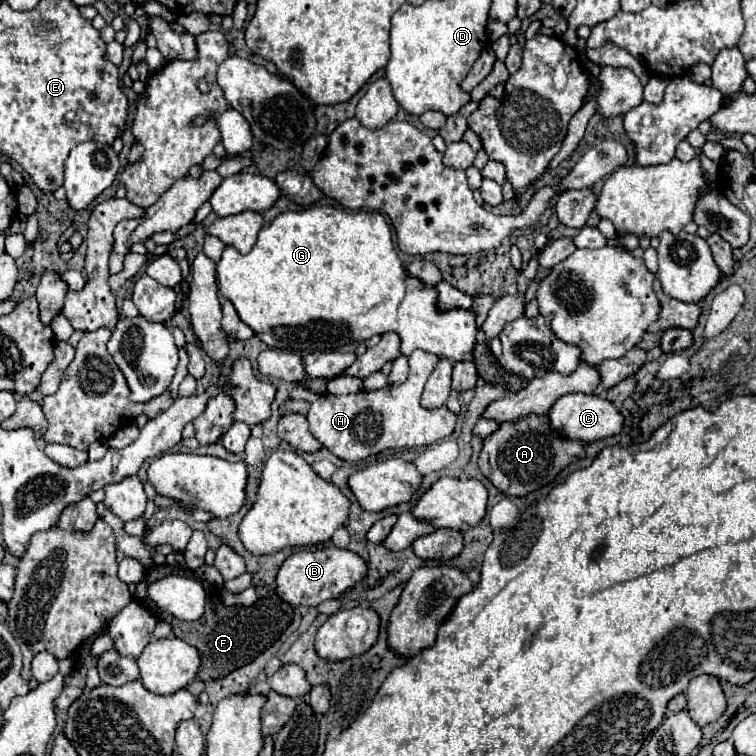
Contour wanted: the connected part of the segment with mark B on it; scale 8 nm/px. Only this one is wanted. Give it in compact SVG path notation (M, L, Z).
M326 547L326 549L300 549L298 553L290 555L278 575L276 575L276 595L296 607L296 605L308 605L308 607L318 607L320 603L340 597L348 587L352 587L354 583L358 583L366 573L366 563L362 557L358 557L356 553L348 551L348 549L338 549L338 547Z

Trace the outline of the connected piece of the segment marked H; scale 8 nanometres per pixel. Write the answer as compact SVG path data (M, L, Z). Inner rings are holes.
M416 349L408 359L410 359L410 375L402 385L386 385L376 391L318 397L306 415L310 423L310 433L330 453L334 453L338 459L344 461L360 461L384 449L432 445L452 435L456 415L448 407L424 409L420 405L424 383L430 377L432 369L436 367L438 357L422 349Z

